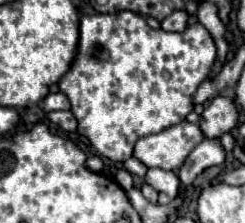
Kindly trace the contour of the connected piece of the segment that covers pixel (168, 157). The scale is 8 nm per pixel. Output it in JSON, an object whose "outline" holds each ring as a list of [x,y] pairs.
{"outline":[[[184,120],[178,126],[150,134],[150,138],[142,138],[142,142],[138,142],[138,146],[134,148],[134,156],[148,168],[178,170],[192,148],[202,140],[204,134],[200,126]]]}

